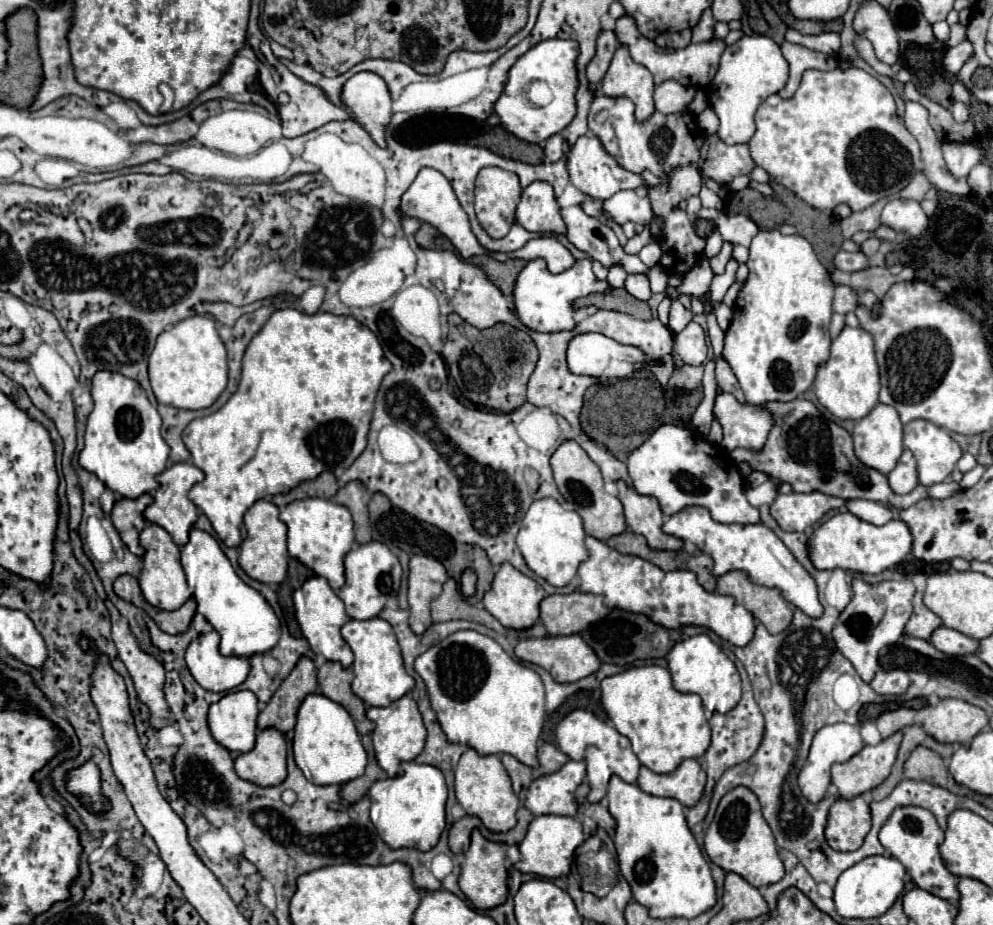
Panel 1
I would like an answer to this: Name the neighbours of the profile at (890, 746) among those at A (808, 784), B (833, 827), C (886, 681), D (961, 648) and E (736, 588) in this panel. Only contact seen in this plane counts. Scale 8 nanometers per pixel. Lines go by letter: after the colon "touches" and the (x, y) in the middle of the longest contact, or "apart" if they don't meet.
A: touches (842, 762)
B: touches (851, 798)
C: apart
D: apart
E: apart

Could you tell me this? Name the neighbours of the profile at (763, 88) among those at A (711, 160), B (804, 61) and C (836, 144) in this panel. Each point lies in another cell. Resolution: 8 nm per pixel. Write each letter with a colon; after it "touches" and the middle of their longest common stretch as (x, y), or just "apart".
A: touches (727, 143)
B: touches (788, 67)
C: touches (755, 113)

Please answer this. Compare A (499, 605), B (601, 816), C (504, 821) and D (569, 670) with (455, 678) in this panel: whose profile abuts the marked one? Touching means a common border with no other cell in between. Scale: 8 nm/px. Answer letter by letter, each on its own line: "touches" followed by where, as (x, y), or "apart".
A: apart
B: apart
C: touches (481, 754)
D: touches (518, 659)

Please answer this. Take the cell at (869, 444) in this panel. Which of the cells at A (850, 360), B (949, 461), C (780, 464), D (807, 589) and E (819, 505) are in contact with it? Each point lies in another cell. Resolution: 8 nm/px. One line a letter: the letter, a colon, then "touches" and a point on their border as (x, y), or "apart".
A: touches (868, 412)
B: touches (902, 436)
C: touches (861, 461)
D: apart
E: apart

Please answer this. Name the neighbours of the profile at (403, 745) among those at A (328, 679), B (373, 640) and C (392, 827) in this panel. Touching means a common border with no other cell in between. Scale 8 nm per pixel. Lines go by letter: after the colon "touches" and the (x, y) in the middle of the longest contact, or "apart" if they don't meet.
A: touches (369, 720)
B: touches (389, 704)
C: touches (401, 768)

